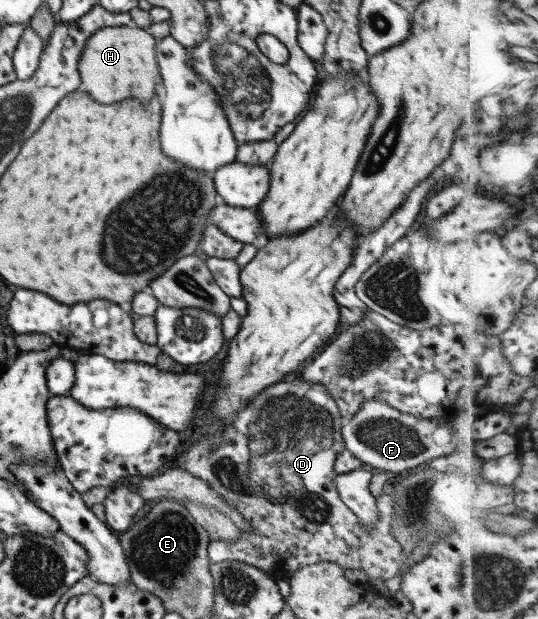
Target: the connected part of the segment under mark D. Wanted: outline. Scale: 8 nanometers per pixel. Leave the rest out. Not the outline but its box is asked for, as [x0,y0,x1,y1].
[175,378,404,583]

